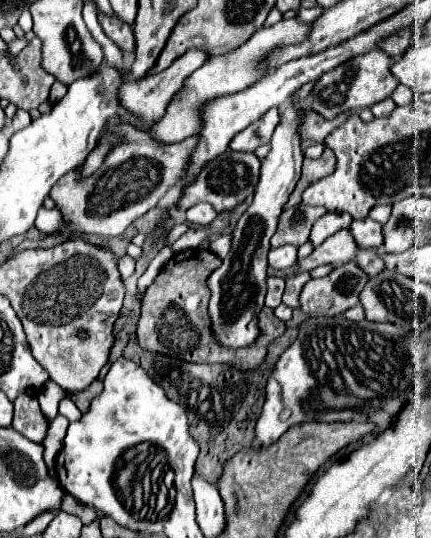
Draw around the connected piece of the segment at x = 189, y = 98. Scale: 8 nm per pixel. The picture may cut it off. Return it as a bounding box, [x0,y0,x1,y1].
[149,18,309,144]

